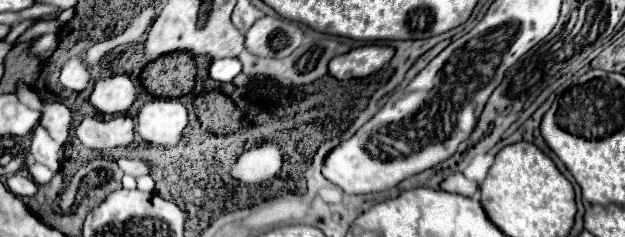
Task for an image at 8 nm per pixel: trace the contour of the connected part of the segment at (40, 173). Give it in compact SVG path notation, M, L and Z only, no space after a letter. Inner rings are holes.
M32 164L32 166L28 168L28 172L30 172L32 180L34 180L38 186L48 184L48 182L52 180L52 176L54 176L54 174L52 174L48 168L44 168L42 164Z

